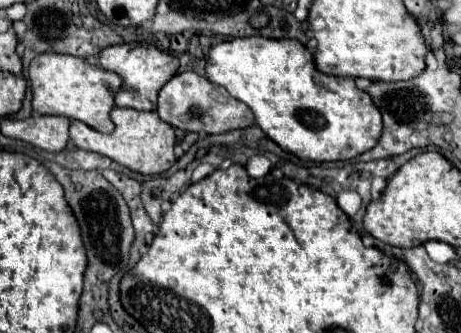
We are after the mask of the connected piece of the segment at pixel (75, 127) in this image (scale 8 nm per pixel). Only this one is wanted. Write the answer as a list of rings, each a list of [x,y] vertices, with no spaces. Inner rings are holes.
[[[114,107],[110,113],[110,119],[114,123],[112,133],[98,133],[92,127],[88,127],[86,123],[72,121],[70,141],[78,149],[110,157],[112,161],[120,163],[122,167],[142,173],[142,175],[160,175],[160,173],[166,173],[174,165],[176,135],[174,135],[174,129],[156,115],[156,111],[136,111],[136,109]]]

